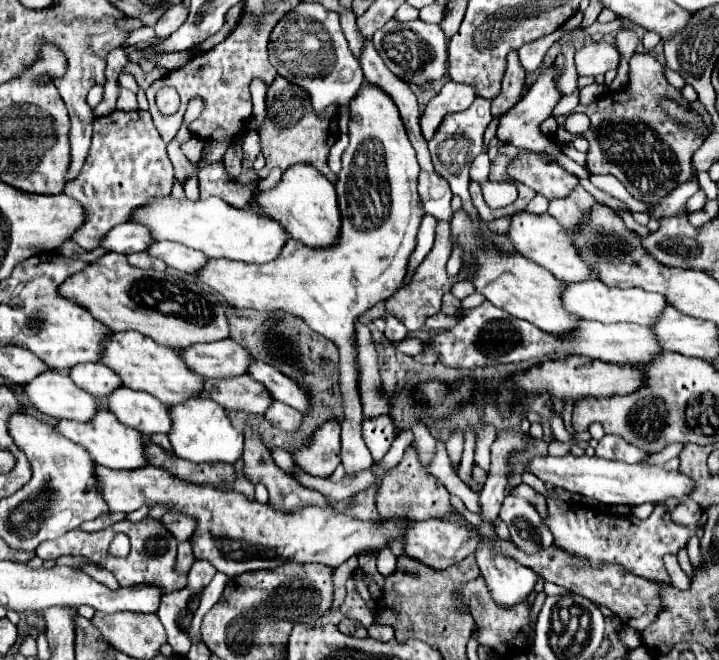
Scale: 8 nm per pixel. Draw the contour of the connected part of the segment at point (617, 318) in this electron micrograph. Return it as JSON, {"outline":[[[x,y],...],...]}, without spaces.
{"outline":[[[597,279],[597,281],[569,283],[563,291],[563,305],[567,311],[583,319],[593,319],[599,323],[637,323],[651,327],[661,317],[663,307],[667,307],[667,299],[661,297],[661,293],[647,293],[637,287],[631,289],[609,287]]]}

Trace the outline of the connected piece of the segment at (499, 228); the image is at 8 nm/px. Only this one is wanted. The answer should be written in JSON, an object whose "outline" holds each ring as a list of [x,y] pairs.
{"outline":[[[511,215],[501,217],[501,219],[495,219],[495,221],[487,223],[487,227],[489,227],[489,231],[493,231],[497,235],[507,235],[509,233],[509,219],[511,219]]]}

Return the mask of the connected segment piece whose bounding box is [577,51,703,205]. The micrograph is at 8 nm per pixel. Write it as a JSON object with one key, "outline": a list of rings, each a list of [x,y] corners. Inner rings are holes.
{"outline":[[[639,51],[629,61],[629,83],[625,91],[605,93],[603,99],[577,109],[591,119],[589,129],[581,135],[589,141],[589,173],[615,175],[635,199],[649,205],[659,203],[673,187],[691,179],[691,157],[703,143],[697,131],[677,127],[661,111],[661,103],[657,103],[661,95],[669,95],[669,99],[677,99],[677,103],[689,107],[681,91],[665,79],[663,65],[653,55]]]}

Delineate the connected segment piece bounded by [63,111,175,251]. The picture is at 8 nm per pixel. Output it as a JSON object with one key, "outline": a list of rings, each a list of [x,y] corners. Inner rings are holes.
{"outline":[[[113,111],[107,117],[93,121],[93,143],[89,157],[79,177],[65,185],[63,193],[79,201],[87,211],[87,221],[73,235],[73,241],[85,251],[97,249],[101,237],[117,223],[127,223],[135,209],[155,197],[167,197],[173,187],[173,165],[167,157],[167,147],[157,133],[149,111]],[[129,207],[129,209],[115,209]]]}

